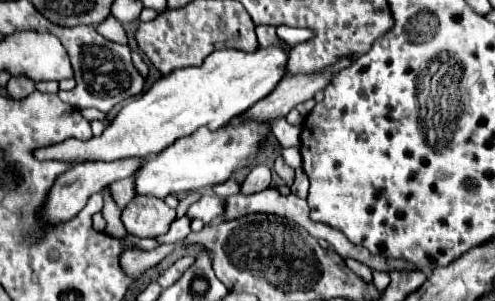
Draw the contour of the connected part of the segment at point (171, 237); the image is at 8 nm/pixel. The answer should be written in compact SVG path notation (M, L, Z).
M183 216L183 218L179 218L179 220L175 220L173 224L171 224L171 232L167 232L167 234L163 234L163 236L159 236L157 238L157 242L159 244L173 244L173 242L179 242L179 240L183 240L189 232L191 232L191 220L187 218L187 216Z

